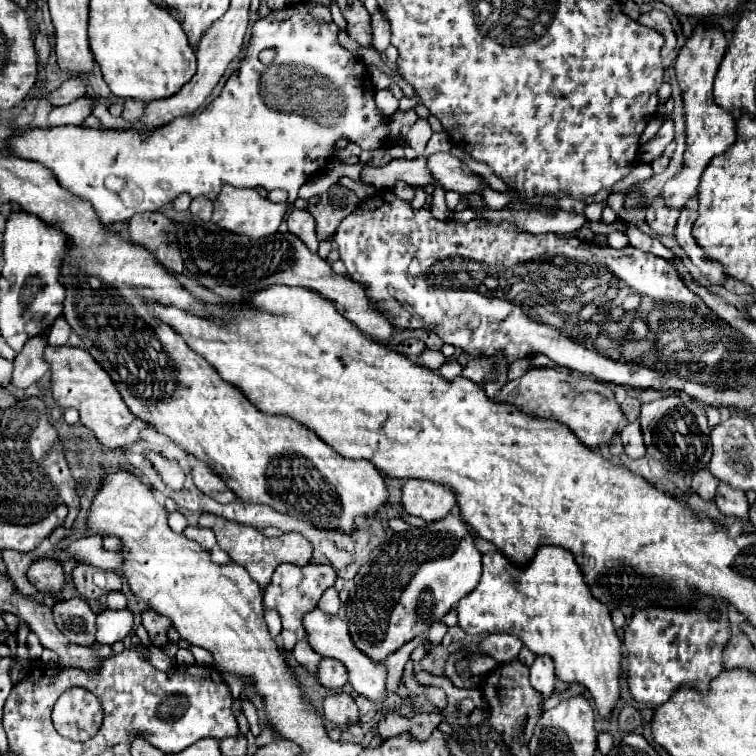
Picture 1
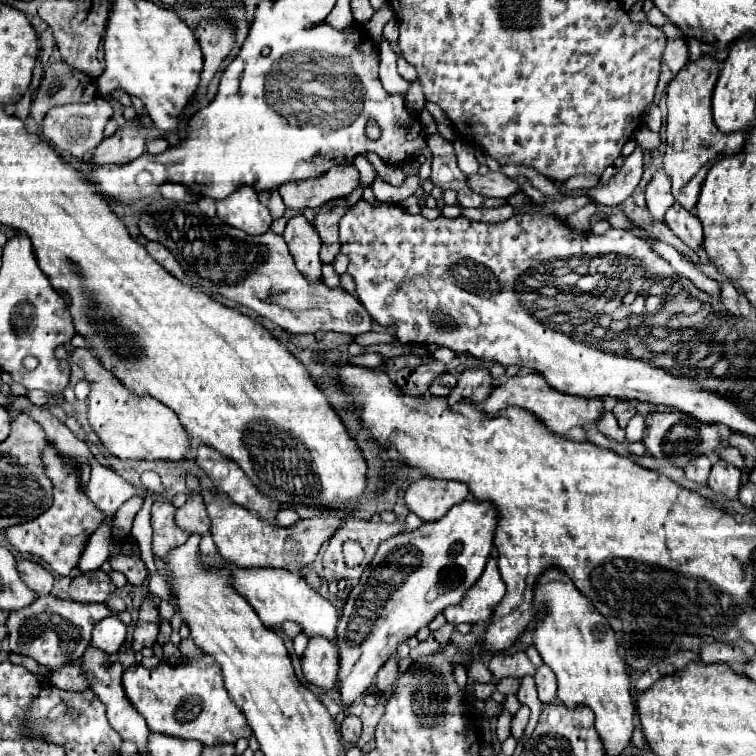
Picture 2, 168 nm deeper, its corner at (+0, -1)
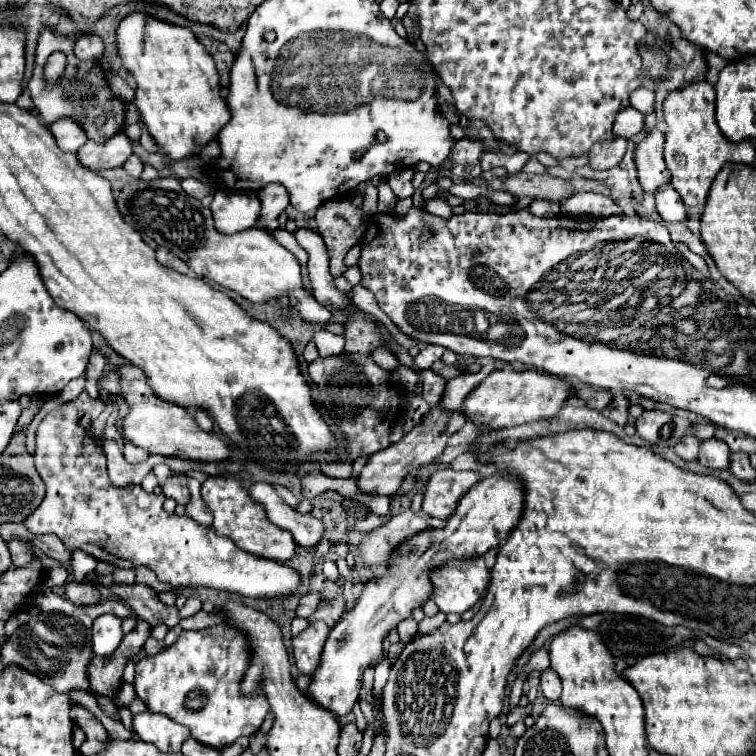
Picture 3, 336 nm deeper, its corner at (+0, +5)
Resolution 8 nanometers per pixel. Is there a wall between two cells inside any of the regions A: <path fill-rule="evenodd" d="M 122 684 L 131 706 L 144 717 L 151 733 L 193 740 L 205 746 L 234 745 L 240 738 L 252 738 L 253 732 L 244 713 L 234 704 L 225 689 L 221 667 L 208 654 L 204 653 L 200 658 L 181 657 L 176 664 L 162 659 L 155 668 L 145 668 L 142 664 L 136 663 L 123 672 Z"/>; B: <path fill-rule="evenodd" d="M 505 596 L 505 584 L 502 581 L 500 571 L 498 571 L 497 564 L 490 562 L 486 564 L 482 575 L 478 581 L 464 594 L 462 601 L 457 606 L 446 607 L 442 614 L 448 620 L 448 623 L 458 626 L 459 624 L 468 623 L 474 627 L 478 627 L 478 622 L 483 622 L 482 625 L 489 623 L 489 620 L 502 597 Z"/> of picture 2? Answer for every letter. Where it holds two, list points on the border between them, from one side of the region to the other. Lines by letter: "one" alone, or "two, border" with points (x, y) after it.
A: one
B: one

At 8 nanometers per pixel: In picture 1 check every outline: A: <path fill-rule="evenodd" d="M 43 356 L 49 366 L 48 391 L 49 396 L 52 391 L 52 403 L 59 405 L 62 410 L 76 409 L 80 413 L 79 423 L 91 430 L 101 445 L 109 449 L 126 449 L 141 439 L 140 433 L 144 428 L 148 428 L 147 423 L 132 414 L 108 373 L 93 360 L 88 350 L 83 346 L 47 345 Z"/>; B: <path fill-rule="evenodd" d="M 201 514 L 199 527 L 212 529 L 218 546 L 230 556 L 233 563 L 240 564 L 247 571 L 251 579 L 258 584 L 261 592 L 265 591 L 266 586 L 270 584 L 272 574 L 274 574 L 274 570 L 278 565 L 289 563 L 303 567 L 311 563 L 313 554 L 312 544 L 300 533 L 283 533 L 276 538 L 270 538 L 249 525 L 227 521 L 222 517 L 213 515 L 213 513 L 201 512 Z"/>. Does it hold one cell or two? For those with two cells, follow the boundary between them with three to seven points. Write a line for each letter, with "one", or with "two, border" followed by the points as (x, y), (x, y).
A: one
B: one

